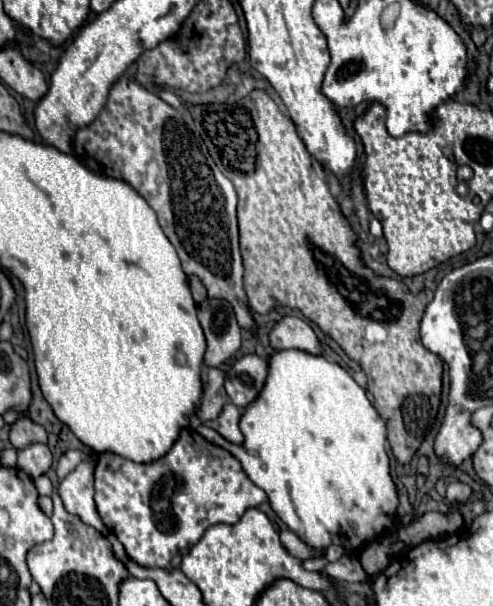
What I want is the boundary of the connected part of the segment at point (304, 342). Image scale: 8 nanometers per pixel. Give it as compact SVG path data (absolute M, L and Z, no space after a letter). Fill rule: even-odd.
M284 316L280 322L274 324L274 328L270 330L270 344L274 350L298 348L304 352L320 354L314 330L296 316Z

